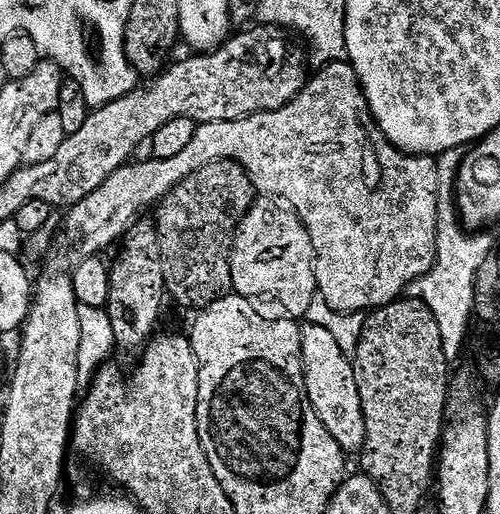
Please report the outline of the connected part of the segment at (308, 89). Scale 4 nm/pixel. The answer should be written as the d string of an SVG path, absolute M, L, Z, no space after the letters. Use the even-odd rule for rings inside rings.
M339 61L336 63L325 64L321 68L319 75L311 74L306 81L306 87L297 95L287 107L281 107L268 113L256 113L252 117L244 117L240 121L216 121L215 123L199 123L196 133L192 137L191 143L184 148L177 157L164 157L156 159L147 157L143 163L139 161L131 162L129 165L116 169L96 193L88 193L84 201L80 201L75 207L69 208L64 217L64 233L66 229L66 247L74 254L75 260L87 259L93 255L102 255L110 246L117 244L125 236L126 232L134 226L140 213L146 213L149 209L157 208L184 177L192 177L196 169L204 169L204 165L212 165L227 159L233 163L238 163L250 175L250 180L254 183L254 190L259 196L273 197L289 207L303 225L306 226L308 237L312 241L314 250L314 276L318 286L318 295L334 311L345 311L347 313L369 313L379 307L387 307L394 300L403 298L404 292L415 283L420 277L424 277L432 269L436 261L436 225L438 224L438 164L429 155L407 155L405 151L399 151L398 148L386 141L382 135L382 130L378 128L378 122L372 117L368 101L362 92L360 81L354 72L354 66L348 61Z

